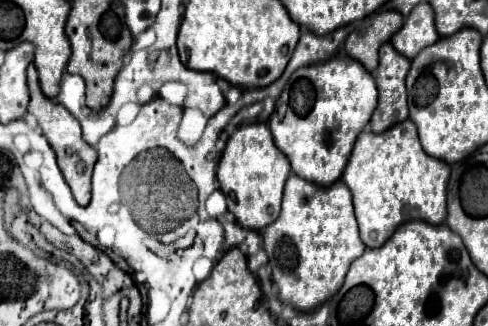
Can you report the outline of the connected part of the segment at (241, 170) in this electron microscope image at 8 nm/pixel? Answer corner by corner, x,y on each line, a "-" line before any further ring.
265,122
241,124
231,134
217,166
217,180
221,192
227,198
229,212
243,228
263,230
279,216
283,184
289,172
289,160
285,160
285,156
273,144
273,136

